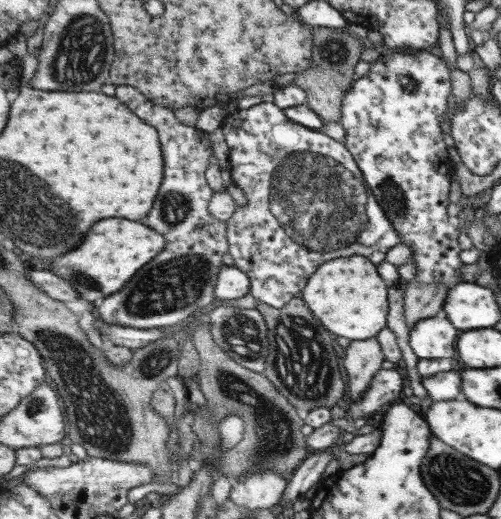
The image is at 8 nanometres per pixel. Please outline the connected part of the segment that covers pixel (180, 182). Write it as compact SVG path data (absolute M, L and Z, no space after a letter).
M116 86L115 90L119 100L125 100L125 104L161 132L161 144L165 148L165 184L161 186L161 196L157 196L149 220L141 222L149 224L149 228L157 228L167 240L167 248L147 263L140 274L133 276L123 290L98 303L99 318L107 326L173 329L184 320L189 321L195 310L215 301L220 272L225 266L223 256L230 252L228 224L217 220L209 208L215 192L207 184L205 172L211 164L213 148L205 132L183 124L169 106L151 102L135 87Z

